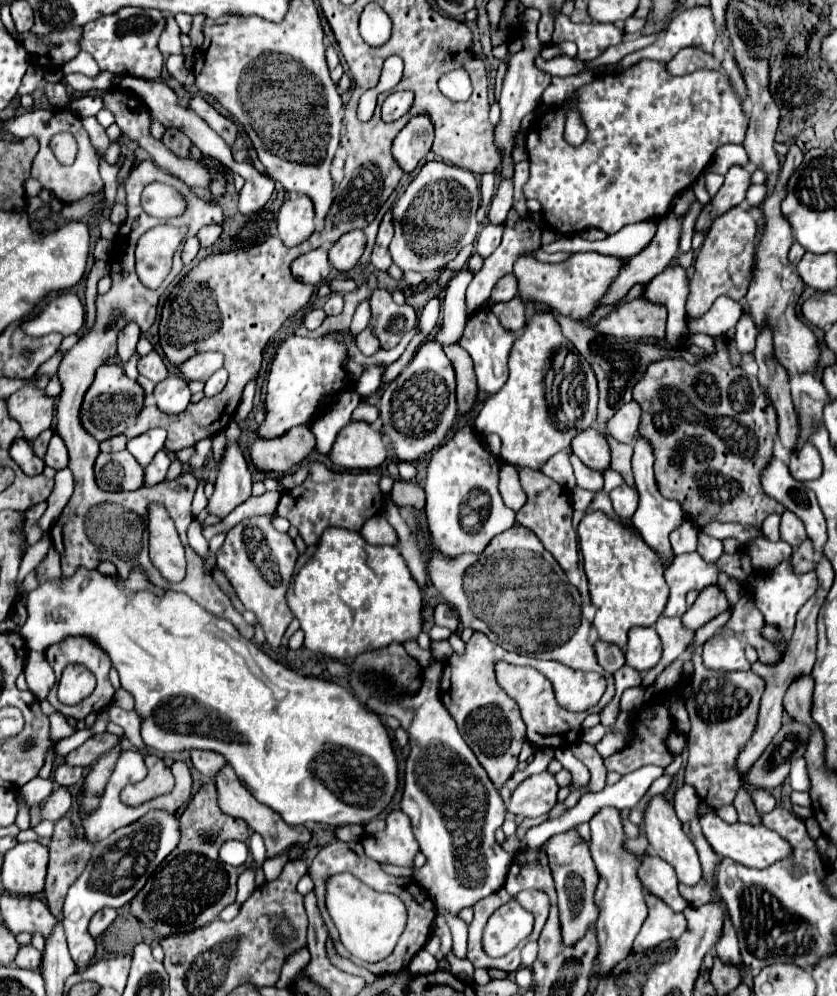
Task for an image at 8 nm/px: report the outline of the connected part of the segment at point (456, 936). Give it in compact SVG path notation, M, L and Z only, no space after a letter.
M441 908L437 909L437 913L443 914L443 916L447 918L449 926L451 926L455 956L457 956L457 958L465 958L465 954L467 954L467 924L465 924L461 918L451 916L451 914L447 914L447 912L441 910Z

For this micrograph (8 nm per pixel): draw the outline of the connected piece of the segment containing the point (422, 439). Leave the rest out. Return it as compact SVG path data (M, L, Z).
M433 340L419 346L409 366L391 380L379 398L379 418L383 422L383 438L393 450L397 462L413 462L437 450L455 426L455 370L443 348Z

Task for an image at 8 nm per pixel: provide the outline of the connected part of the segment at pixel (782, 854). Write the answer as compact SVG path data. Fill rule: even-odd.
M715 812L701 816L700 825L705 840L711 844L711 848L717 856L731 858L731 860L751 866L751 868L767 868L769 864L773 864L781 858L787 858L791 854L791 846L785 840L781 840L781 836L777 832L773 832L765 826L753 826L753 824L743 824L743 822L727 824Z

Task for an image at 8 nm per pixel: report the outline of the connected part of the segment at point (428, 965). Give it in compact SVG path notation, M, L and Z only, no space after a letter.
M421 948L421 950L415 954L415 958L411 960L411 964L409 964L407 968L409 968L409 972L411 972L413 976L433 974L433 972L437 970L437 960L435 960L435 956L431 956L425 948Z

